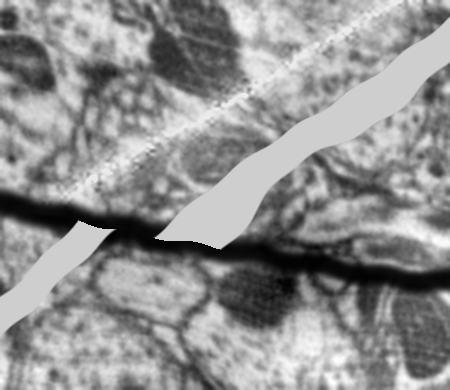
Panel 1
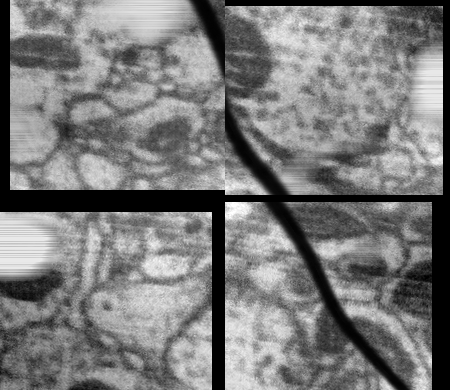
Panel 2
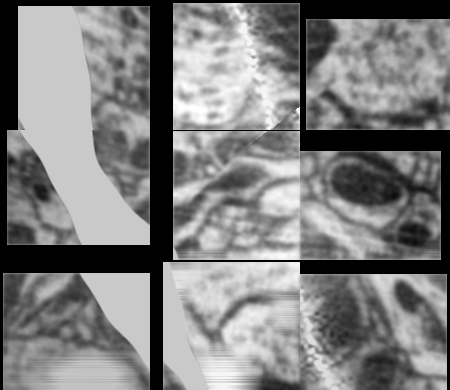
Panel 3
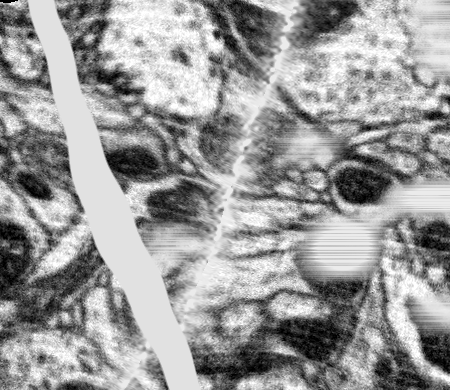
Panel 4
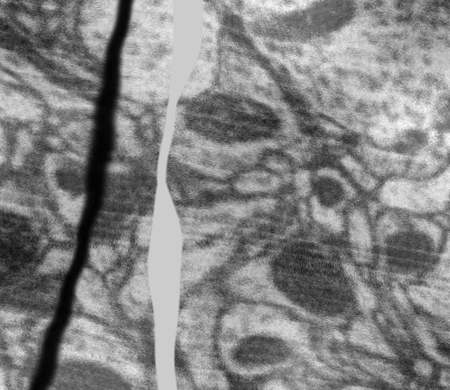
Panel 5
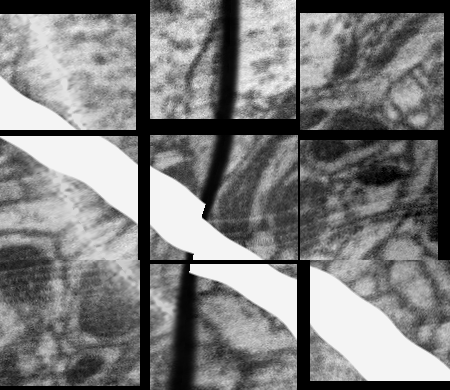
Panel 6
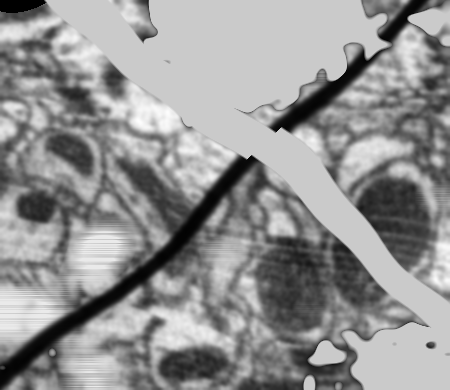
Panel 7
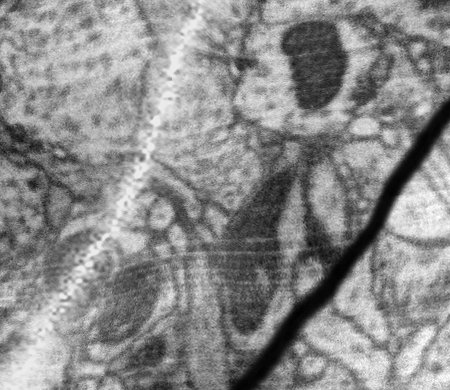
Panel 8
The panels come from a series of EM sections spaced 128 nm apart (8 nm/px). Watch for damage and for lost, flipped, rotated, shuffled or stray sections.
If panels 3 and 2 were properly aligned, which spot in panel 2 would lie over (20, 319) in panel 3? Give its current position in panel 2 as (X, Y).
(54, 285)

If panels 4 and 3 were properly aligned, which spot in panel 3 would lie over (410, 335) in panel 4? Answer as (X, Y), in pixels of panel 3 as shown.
(410, 324)

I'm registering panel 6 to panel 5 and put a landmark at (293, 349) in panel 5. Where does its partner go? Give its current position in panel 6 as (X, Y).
(159, 379)

